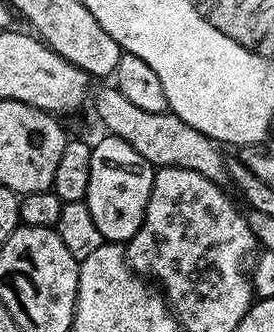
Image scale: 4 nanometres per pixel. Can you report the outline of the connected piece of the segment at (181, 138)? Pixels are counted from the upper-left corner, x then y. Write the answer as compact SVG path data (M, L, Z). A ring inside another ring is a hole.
M106 84L102 91L95 93L92 98L94 110L99 120L104 124L109 135L120 138L130 144L150 164L156 168L174 166L189 168L200 172L208 180L218 185L223 185L229 179L229 169L226 160L223 160L221 150L213 139L185 124L178 116L167 110L164 113L146 112L142 108L136 108L124 96L120 96L118 87Z

